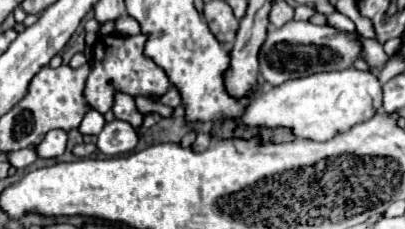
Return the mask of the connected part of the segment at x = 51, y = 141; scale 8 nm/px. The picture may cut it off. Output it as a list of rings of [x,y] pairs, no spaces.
[[[53,129],[49,131],[43,141],[35,147],[37,157],[41,159],[51,159],[51,157],[59,157],[65,151],[65,143],[67,143],[67,133],[61,129]]]

